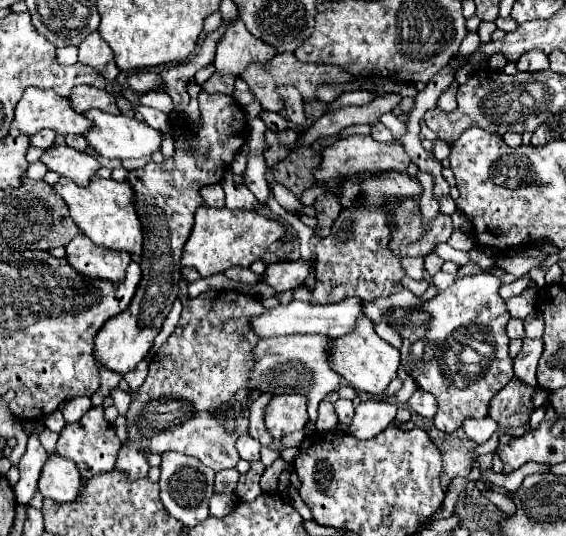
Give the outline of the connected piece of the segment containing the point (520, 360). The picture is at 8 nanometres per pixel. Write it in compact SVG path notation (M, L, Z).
M523 339L523 351L513 359L513 377L521 383L527 383L531 387L537 385L535 371L539 363L539 355L543 353L543 341L541 339Z

